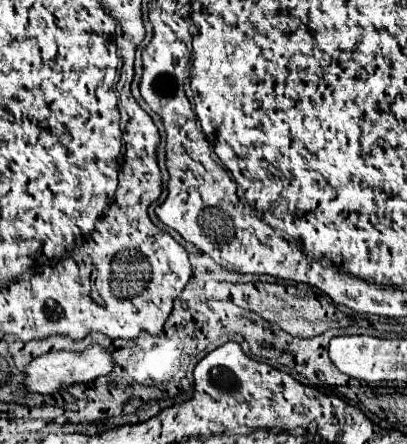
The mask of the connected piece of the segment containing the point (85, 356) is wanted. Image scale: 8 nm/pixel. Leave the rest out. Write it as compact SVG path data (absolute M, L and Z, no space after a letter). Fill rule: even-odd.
M90 346L86 348L82 354L78 352L68 352L68 350L60 350L54 354L44 354L42 358L34 358L26 370L24 370L24 390L26 392L38 392L38 394L54 394L64 386L70 384L86 384L96 380L98 376L104 376L112 370L112 360L106 354L106 350L102 346Z

